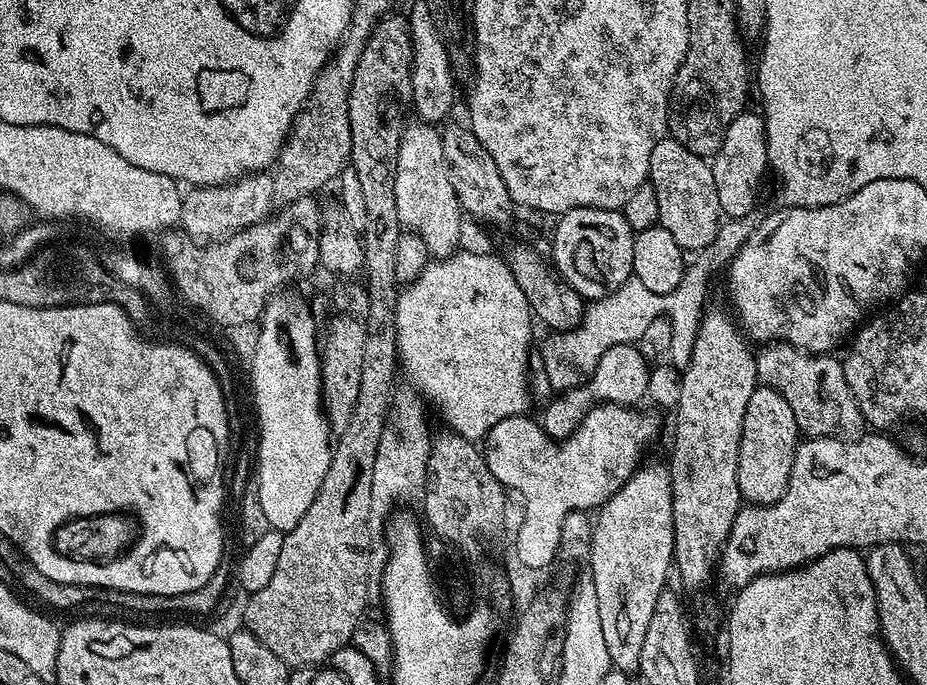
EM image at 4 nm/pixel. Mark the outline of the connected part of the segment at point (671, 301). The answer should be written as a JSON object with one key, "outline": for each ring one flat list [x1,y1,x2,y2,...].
{"outline":[[723,221,718,234,709,246,696,252,685,265,682,282,670,294,655,294,647,289,636,277,629,277,622,286,613,289,602,299,591,301,586,307,579,325,570,331,555,333,544,348,540,350,544,369,550,380,553,391,561,392,577,387,581,381,578,372,590,374,595,368,600,356,611,346,616,344,637,343,647,326,654,322,654,318,665,315,671,322,671,350,669,352,671,365,682,370,690,362,694,341,697,338,698,326,707,309,708,290,714,272,720,273,737,256,738,250,745,244,746,238,752,233,752,228,738,226,737,221]]}

